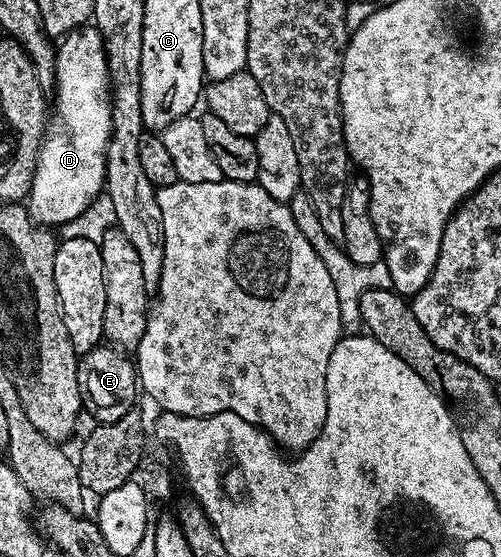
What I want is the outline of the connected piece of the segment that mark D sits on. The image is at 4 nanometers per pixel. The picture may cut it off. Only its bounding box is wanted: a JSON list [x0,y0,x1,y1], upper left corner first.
[27,23,111,227]

